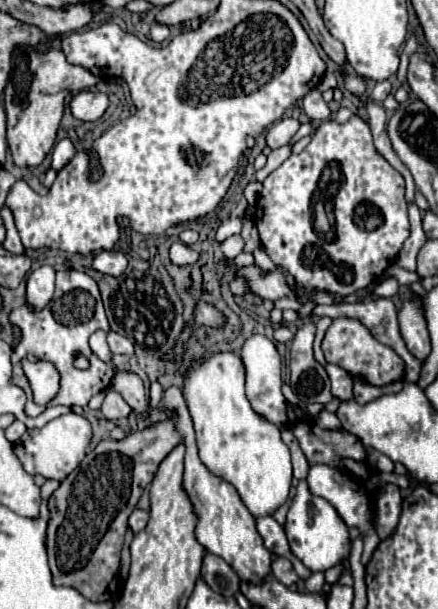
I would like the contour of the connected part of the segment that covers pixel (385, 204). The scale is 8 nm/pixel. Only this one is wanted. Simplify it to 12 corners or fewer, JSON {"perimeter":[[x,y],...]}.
{"perimeter":[[353,115],[263,181],[261,247],[351,295],[409,237],[405,181]]}

